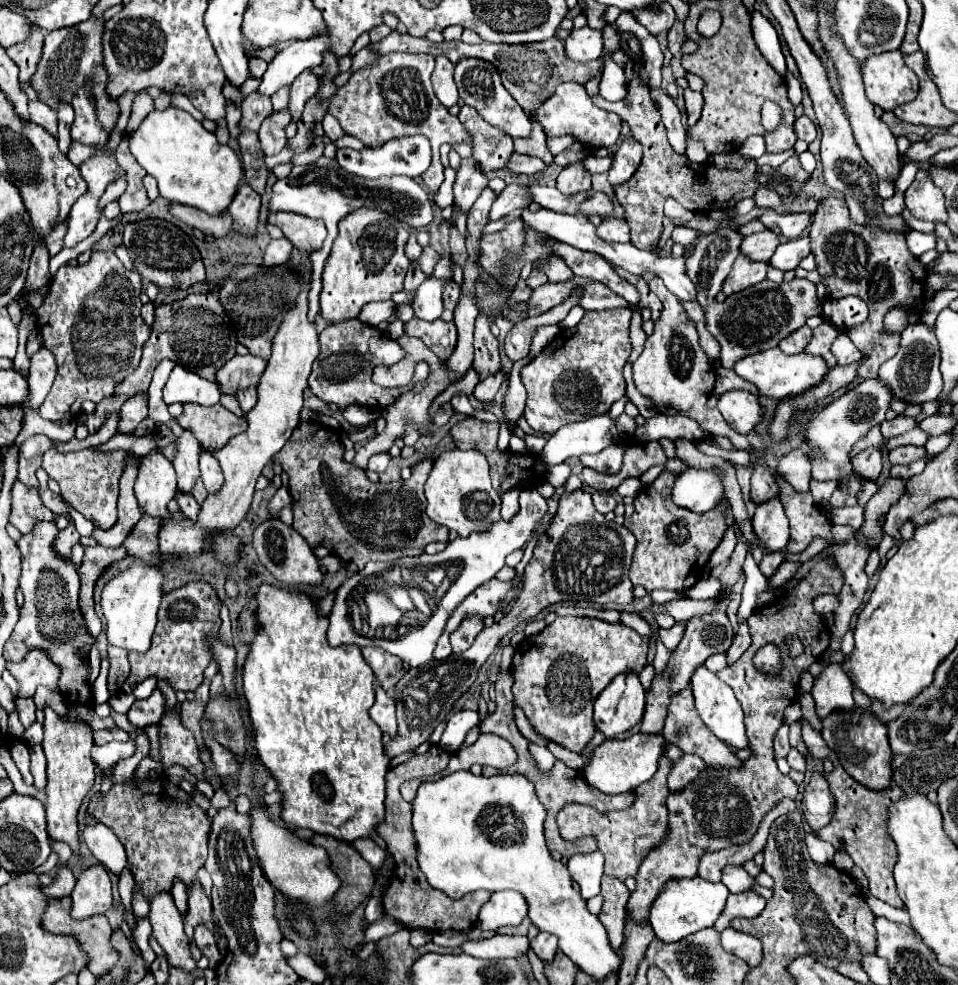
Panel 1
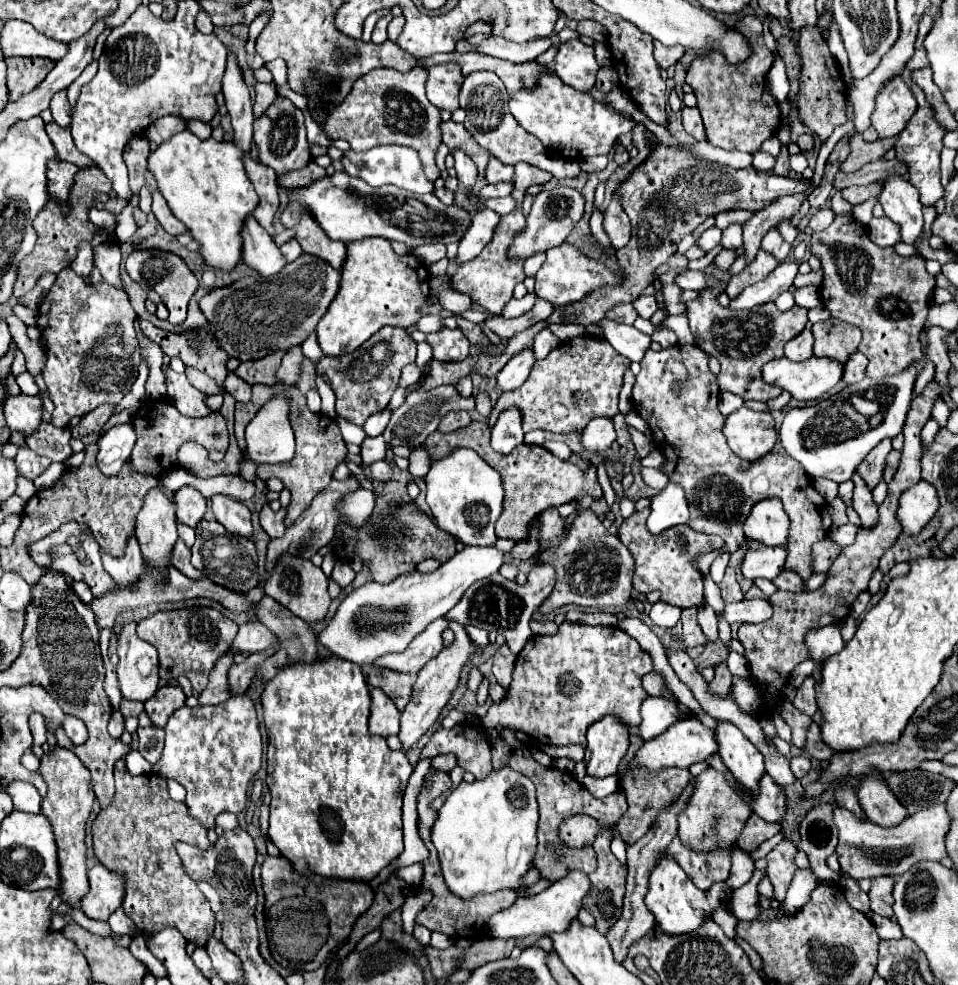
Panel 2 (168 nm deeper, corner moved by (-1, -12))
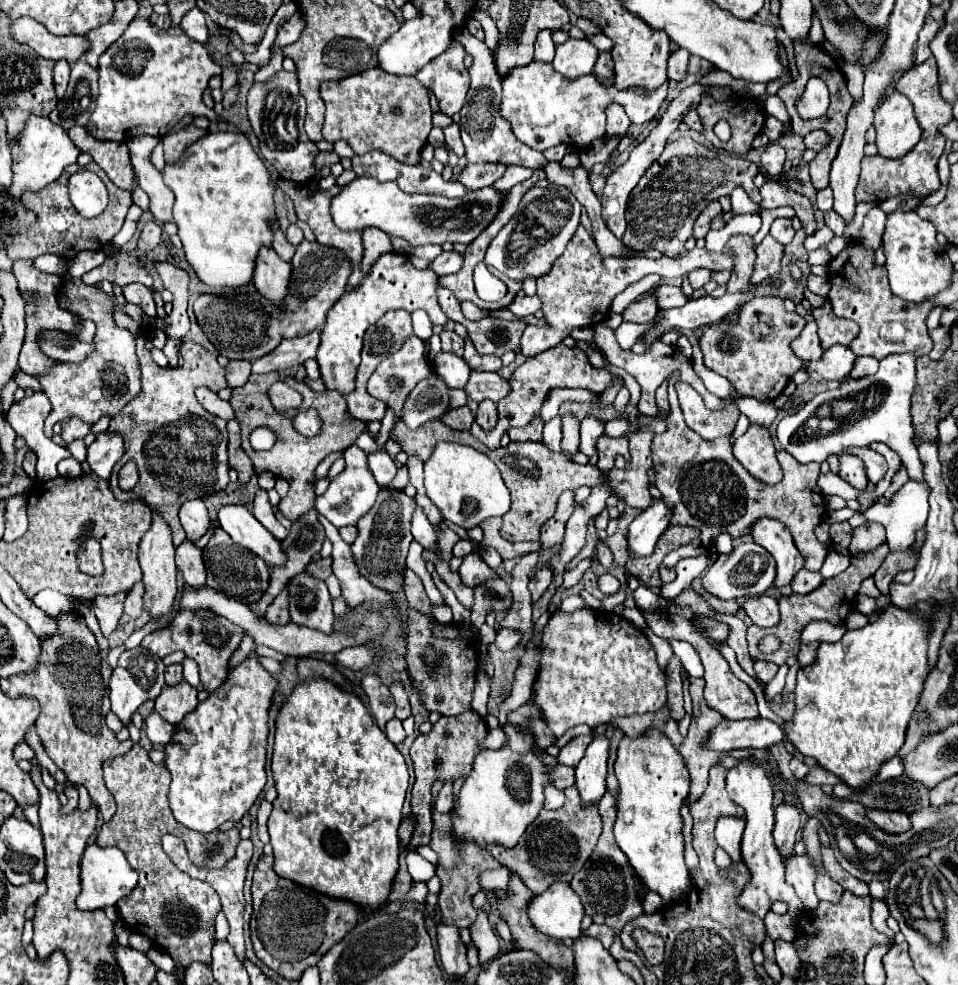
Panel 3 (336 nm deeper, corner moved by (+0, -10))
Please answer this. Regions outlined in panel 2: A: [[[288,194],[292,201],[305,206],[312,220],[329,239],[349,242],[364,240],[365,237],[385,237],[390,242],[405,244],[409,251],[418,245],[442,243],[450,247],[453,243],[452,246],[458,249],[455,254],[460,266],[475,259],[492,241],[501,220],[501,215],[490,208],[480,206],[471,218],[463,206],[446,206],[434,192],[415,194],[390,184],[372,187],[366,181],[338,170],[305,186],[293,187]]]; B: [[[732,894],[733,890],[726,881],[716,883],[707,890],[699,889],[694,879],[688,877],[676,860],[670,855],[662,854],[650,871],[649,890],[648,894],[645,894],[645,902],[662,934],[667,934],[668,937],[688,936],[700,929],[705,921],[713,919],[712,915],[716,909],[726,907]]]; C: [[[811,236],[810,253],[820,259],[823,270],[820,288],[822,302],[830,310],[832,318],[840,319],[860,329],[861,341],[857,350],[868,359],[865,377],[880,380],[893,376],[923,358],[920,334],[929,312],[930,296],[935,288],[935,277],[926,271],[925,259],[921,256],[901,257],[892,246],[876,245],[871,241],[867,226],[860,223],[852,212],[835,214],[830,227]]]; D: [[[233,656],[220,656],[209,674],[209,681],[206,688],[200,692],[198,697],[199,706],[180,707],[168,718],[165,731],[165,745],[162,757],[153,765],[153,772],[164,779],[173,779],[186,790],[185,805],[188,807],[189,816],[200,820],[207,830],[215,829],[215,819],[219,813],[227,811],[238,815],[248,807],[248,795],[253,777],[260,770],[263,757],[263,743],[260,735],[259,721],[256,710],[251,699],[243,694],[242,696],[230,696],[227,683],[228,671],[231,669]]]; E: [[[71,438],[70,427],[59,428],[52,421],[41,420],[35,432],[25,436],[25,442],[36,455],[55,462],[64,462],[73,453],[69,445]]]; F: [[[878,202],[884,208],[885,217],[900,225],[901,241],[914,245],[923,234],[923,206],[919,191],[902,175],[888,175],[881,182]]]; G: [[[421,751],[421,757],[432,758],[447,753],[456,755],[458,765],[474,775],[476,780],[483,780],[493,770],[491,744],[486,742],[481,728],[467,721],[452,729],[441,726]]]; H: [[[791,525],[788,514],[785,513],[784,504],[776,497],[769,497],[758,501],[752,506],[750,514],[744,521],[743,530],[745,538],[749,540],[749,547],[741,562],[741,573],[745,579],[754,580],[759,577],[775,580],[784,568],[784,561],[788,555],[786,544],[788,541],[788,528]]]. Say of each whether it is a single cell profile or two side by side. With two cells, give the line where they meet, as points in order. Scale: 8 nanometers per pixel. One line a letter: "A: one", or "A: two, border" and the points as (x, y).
A: two, border (471, 218), (465, 233), (454, 245)
B: one
C: one
D: two, border (230, 698), (215, 705), (206, 704), (199, 706)
E: one
F: one
G: one
H: two, border (749, 540), (757, 540), (767, 545), (783, 544), (785, 546)

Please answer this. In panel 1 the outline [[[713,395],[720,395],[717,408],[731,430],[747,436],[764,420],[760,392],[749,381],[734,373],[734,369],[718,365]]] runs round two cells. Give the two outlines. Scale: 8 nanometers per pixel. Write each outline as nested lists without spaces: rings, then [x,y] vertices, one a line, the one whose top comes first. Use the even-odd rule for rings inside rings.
[[[718,365],[716,367],[716,381],[712,394],[717,396],[733,390],[745,390],[755,396],[761,396],[759,389],[746,379],[743,379],[743,377],[740,377],[740,375],[734,373],[734,369],[726,369],[726,367]]]
[[[745,390],[727,391],[720,395],[717,408],[731,430],[747,436],[758,428],[764,420],[760,396]]]

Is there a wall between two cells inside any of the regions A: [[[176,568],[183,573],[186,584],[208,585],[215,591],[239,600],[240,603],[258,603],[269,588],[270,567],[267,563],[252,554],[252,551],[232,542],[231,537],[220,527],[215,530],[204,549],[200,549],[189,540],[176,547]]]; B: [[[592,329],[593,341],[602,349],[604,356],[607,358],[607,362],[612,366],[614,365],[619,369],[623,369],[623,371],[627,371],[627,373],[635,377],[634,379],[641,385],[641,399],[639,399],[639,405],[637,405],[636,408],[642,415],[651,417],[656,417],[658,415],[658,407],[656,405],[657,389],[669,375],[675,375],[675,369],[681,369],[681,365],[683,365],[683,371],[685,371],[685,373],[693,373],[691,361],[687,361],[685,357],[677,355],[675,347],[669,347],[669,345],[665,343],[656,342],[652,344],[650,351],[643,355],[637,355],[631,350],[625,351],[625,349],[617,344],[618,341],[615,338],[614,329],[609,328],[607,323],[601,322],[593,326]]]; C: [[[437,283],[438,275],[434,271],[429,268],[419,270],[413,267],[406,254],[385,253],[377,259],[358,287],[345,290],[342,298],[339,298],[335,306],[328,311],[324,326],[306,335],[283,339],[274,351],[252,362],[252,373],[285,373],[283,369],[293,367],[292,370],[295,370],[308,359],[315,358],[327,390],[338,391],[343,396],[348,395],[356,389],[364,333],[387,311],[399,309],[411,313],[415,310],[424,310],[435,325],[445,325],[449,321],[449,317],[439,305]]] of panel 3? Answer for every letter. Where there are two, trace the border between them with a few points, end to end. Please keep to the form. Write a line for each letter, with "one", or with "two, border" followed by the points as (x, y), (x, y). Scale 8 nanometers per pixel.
A: two, border (203, 549), (202, 556), (205, 565), (206, 584)
B: one
C: two, border (321, 328), (319, 343), (315, 357)

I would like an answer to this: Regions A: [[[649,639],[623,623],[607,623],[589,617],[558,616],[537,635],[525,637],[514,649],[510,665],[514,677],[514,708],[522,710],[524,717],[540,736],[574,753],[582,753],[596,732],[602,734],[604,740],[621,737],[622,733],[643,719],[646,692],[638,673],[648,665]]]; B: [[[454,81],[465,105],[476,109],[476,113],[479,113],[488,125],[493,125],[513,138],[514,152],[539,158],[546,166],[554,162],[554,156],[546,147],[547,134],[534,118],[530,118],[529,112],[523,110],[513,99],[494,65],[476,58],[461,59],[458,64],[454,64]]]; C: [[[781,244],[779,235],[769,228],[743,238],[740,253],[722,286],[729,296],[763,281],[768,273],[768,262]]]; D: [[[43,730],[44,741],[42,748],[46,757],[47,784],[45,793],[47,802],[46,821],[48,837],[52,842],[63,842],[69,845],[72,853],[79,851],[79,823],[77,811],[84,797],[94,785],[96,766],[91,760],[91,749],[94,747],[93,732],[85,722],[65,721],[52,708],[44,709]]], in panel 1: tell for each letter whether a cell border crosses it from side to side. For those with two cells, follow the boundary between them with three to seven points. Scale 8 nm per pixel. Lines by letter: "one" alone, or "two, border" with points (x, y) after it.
A: two, border (637, 674), (634, 671), (620, 672), (597, 695), (592, 714), (593, 727), (596, 731)
B: two, border (530, 118), (531, 130), (529, 136), (513, 139)
C: two, border (740, 252), (744, 252), (752, 259), (767, 262)
D: one

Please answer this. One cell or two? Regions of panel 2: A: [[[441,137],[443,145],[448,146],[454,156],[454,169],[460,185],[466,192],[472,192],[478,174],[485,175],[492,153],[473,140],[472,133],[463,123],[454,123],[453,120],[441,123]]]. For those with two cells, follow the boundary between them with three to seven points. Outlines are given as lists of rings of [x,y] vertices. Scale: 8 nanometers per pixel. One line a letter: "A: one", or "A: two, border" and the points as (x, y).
A: two, border (450, 151), (461, 149), (471, 159), (479, 173)

